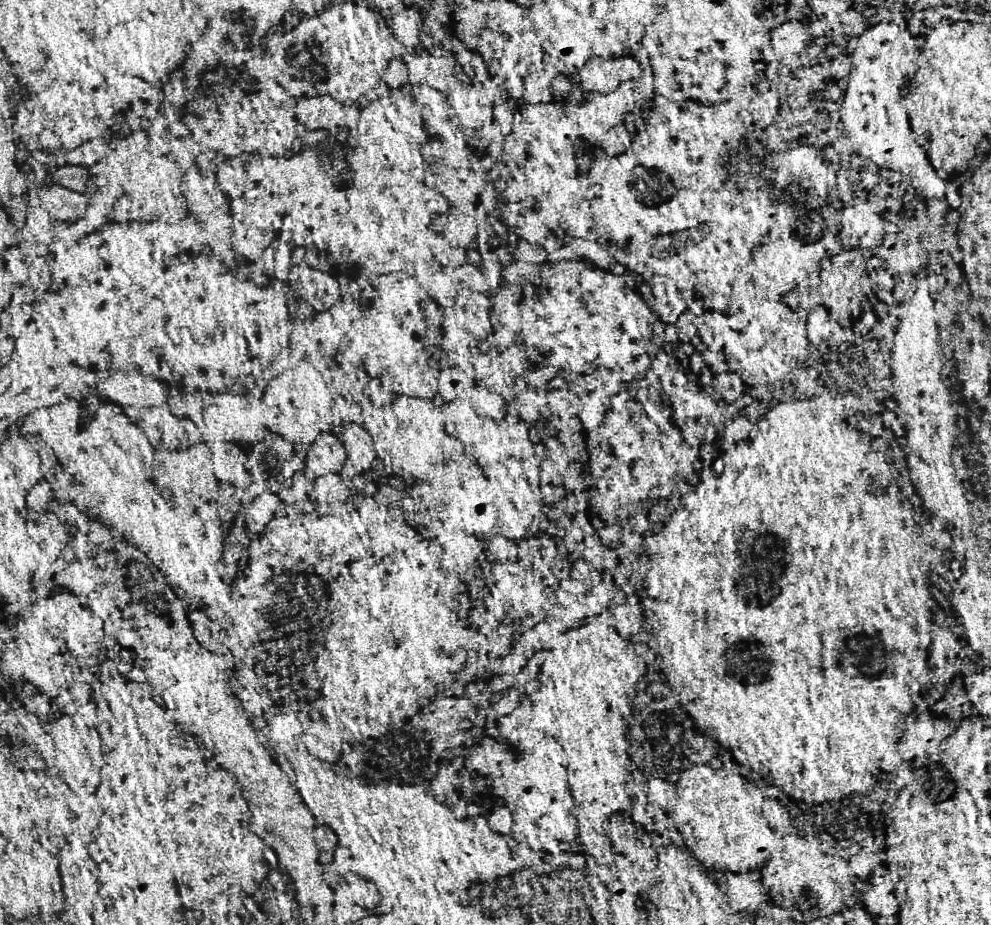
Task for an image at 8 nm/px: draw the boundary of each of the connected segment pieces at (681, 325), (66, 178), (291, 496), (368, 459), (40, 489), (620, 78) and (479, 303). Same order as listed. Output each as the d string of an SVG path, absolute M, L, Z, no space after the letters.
M685 311L683 315L679 315L679 319L673 323L673 327L675 327L675 333L677 333L677 339L679 341L689 341L695 333L697 333L697 329L695 329L695 323L693 323L693 319L695 319L695 315L691 313L691 311Z
M61 165L61 167L55 167L53 169L53 177L59 179L59 183L71 191L77 191L77 193L83 193L85 189L85 177L87 177L87 171L85 167L81 165Z
M295 473L293 477L281 481L277 497L287 503L297 503L303 499L309 499L311 493L313 493L313 485L301 473Z
M343 423L337 429L337 435L343 439L343 445L347 449L347 461L353 467L357 467L359 471L367 471L377 465L373 439L359 423Z
M39 477L37 483L27 491L27 509L41 515L41 513L51 511L51 503L55 503L51 487L49 487L47 479Z
M593 55L579 69L579 79L585 91L611 93L621 83L633 83L641 77L641 67L631 55L599 59Z
M461 289L453 303L455 321L477 339L485 339L489 329L489 299L485 293Z

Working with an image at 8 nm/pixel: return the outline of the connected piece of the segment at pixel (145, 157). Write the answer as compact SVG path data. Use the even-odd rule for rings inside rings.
M151 151L139 153L129 163L129 177L123 185L121 195L115 199L111 207L111 217L117 223L127 221L161 221L161 223L177 223L185 215L185 199L179 191L181 169L171 157L157 157Z

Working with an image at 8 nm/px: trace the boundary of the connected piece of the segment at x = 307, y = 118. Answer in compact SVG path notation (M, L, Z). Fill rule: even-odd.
M317 95L311 99L297 99L297 121L307 129L351 129L359 121L361 105L341 105L331 97Z

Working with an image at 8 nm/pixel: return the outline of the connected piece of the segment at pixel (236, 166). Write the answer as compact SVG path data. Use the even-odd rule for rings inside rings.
M227 159L227 161L217 169L215 179L217 179L221 191L223 191L229 199L241 195L241 191L243 191L243 167L241 167L241 161L239 161L239 159Z

